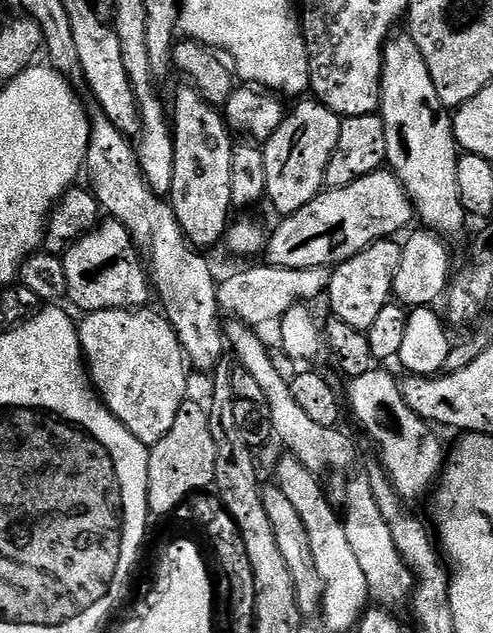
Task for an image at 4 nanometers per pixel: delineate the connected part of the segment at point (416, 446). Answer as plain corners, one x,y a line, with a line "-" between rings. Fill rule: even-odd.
373,369
362,377
347,384
346,403
352,406
352,415
360,422
360,427
376,442
380,450
379,462
388,473
392,484
402,498
415,501
419,495
433,490
434,484
441,478
446,462
446,447
440,444
433,428
424,419
420,419
406,405
400,392
397,376
388,371

